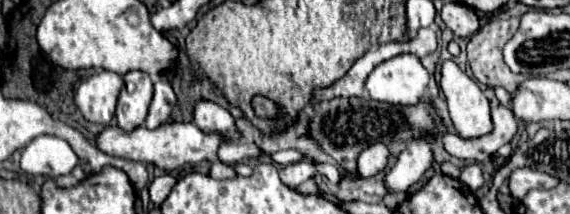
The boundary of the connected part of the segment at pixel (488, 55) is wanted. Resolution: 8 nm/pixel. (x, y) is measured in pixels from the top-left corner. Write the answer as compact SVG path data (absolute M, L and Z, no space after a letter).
M516 16L490 20L478 32L474 32L474 36L470 36L466 46L468 64L478 82L486 86L502 86L508 92L516 92L520 76L510 72L510 68L506 68L502 60L502 48L514 36L518 24L520 18Z

